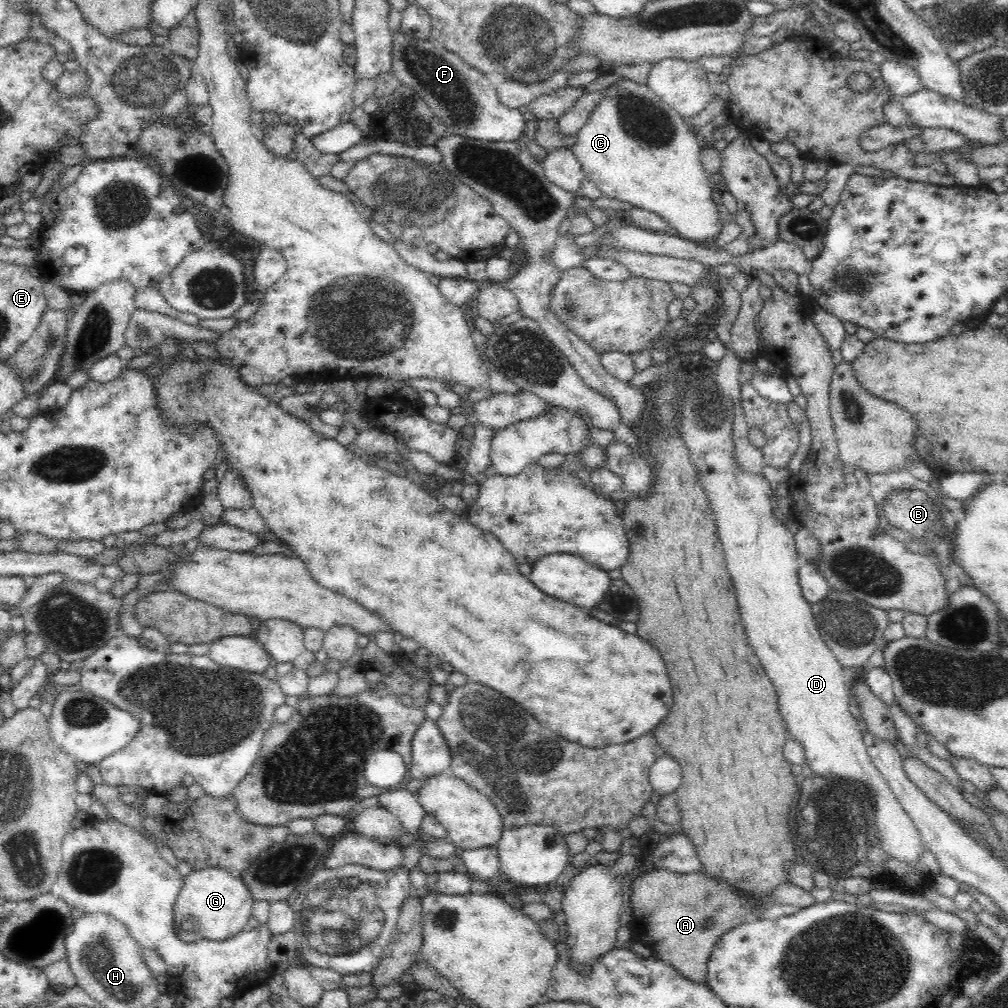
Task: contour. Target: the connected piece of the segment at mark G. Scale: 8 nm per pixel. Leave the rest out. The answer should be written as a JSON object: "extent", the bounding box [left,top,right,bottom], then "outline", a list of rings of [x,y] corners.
{"extent":[173,868,253,942],"outline":[[[224,868],[194,870],[184,877],[182,889],[173,907],[173,925],[182,942],[228,940],[243,930],[252,913],[253,899],[240,877],[231,876]]]}

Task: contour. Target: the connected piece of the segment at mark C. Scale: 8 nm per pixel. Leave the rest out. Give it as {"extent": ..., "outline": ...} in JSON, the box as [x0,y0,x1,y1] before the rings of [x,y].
{"extent":[569,77,722,246],"outline":[[[618,77],[616,82],[599,90],[598,93],[600,93],[600,102],[592,108],[592,112],[588,114],[586,124],[576,132],[576,140],[574,140],[569,147],[573,156],[578,160],[582,171],[584,171],[584,176],[594,182],[604,196],[617,198],[622,202],[630,202],[630,204],[634,204],[634,206],[659,214],[672,228],[675,228],[676,232],[679,232],[682,238],[711,246],[714,238],[716,238],[716,236],[720,234],[720,230],[722,230],[722,220],[720,219],[718,208],[716,208],[712,201],[711,190],[706,183],[706,175],[708,174],[704,173],[700,162],[702,143],[699,135],[689,126],[687,119],[674,111],[673,108],[670,108],[668,104],[664,103],[646,84],[638,84],[630,79]]]}

